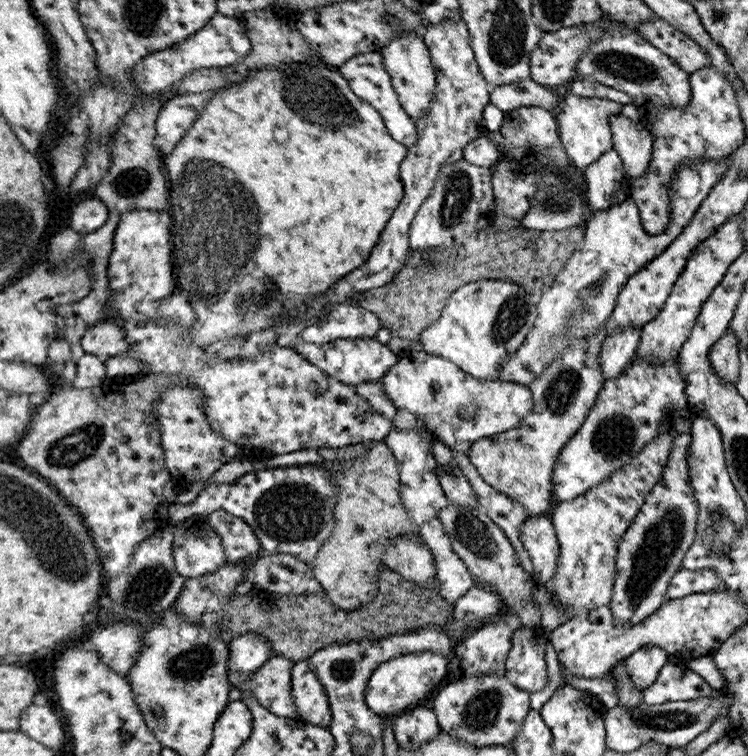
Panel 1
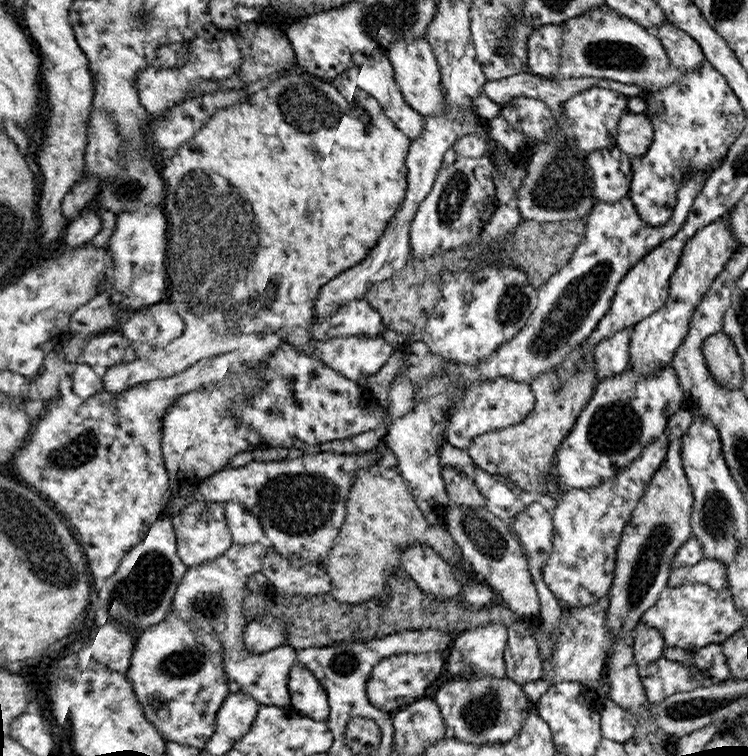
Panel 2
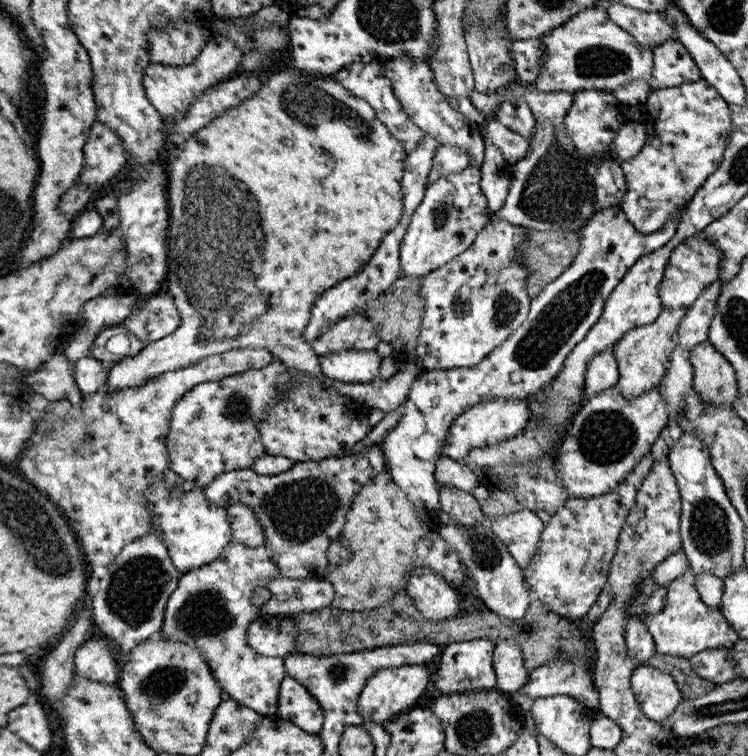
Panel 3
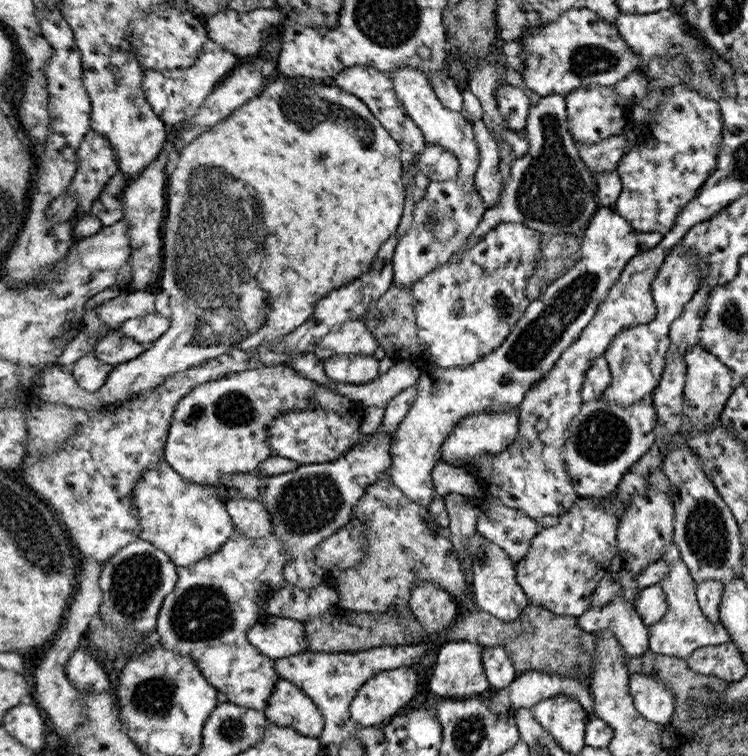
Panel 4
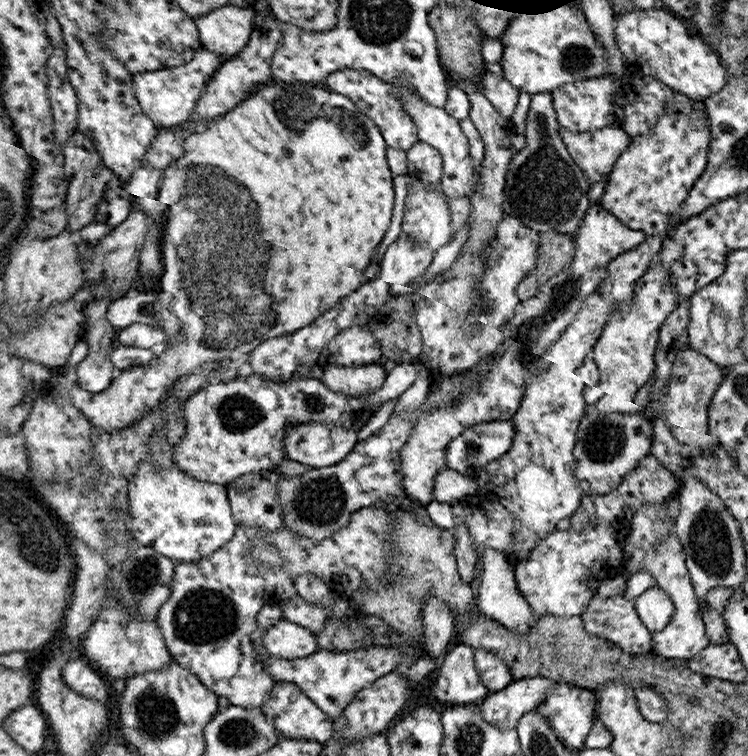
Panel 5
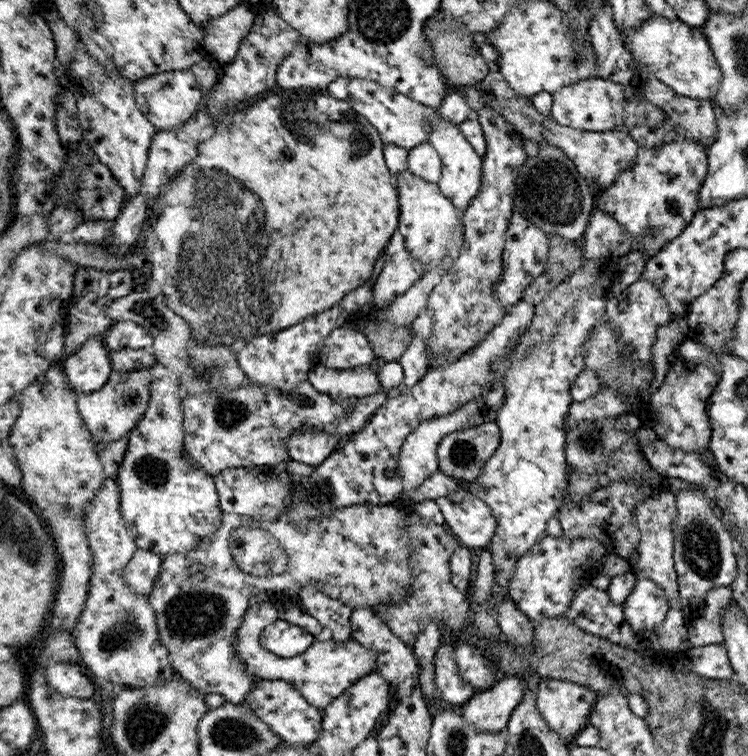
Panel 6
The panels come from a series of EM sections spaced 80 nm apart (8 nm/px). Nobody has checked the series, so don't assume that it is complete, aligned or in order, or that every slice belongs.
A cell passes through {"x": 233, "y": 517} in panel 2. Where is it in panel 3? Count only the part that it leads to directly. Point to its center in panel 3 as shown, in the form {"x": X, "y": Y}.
{"x": 247, "y": 530}

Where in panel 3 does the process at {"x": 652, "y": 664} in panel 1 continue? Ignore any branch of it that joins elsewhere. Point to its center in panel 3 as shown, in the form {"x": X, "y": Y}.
{"x": 640, "y": 644}

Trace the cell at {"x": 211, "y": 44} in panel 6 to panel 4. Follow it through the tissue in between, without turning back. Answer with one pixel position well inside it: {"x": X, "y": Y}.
{"x": 243, "y": 34}

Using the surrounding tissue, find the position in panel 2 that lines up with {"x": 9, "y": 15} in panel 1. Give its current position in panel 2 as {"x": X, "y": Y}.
{"x": 5, "y": 23}

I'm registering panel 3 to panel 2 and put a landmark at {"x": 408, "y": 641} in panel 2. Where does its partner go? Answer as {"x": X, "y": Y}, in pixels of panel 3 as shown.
{"x": 404, "y": 649}

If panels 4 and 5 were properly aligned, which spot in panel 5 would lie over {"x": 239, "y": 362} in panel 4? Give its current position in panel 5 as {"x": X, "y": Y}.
{"x": 245, "y": 365}

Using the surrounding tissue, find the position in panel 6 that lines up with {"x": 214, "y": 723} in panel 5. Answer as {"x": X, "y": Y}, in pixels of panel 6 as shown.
{"x": 208, "y": 720}

